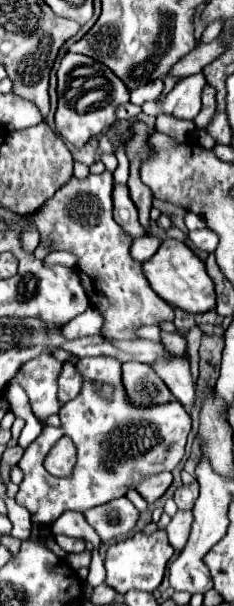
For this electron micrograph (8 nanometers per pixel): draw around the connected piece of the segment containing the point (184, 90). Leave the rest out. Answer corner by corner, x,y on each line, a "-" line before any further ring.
202,72
186,76
186,78
178,80
178,84
172,88
172,92
168,92
168,96
164,98
162,104
144,102
142,112
148,116
156,116
158,112
166,112
176,118
194,120
200,112
200,106
202,106
202,102
200,102
202,86
206,86
206,78

